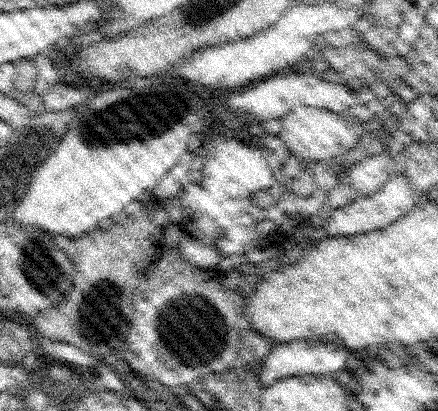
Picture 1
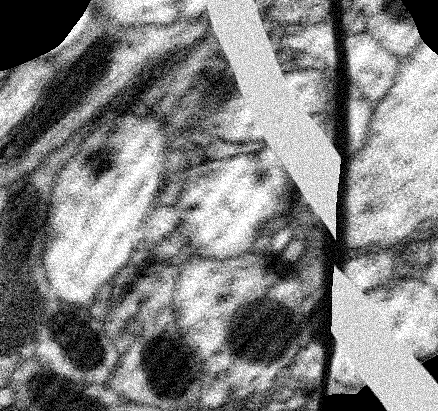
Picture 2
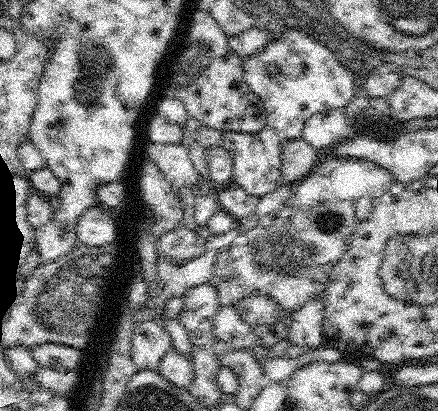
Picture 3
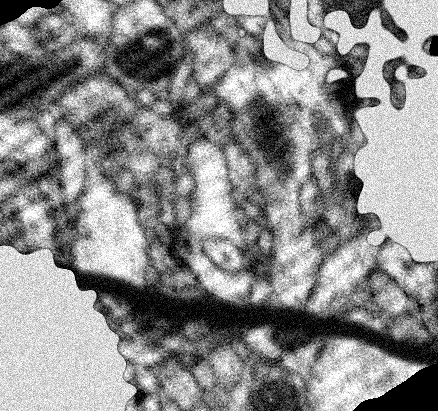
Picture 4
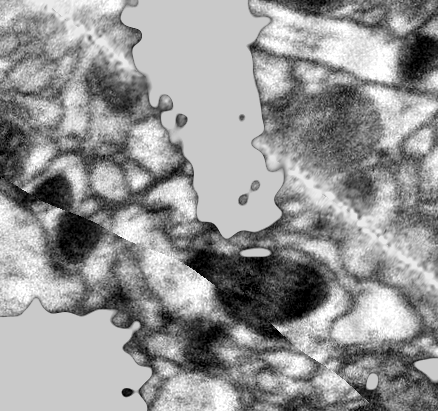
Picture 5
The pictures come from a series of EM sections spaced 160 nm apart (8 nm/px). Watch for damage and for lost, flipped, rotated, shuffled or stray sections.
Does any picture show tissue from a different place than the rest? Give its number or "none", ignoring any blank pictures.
3

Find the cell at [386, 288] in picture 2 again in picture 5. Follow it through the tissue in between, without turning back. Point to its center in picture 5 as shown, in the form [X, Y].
[197, 410]

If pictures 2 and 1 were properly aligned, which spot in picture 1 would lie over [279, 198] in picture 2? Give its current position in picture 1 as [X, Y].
[269, 218]

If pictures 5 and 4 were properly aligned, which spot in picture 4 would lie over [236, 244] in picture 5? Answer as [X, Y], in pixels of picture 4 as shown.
[239, 187]

